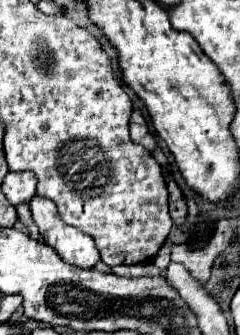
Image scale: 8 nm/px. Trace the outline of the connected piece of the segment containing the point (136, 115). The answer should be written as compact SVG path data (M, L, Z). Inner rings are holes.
M134 110L132 116L130 116L130 136L136 140L136 144L142 144L142 146L146 146L150 150L154 150L154 146L156 146L156 140L146 130L146 120L138 110Z

